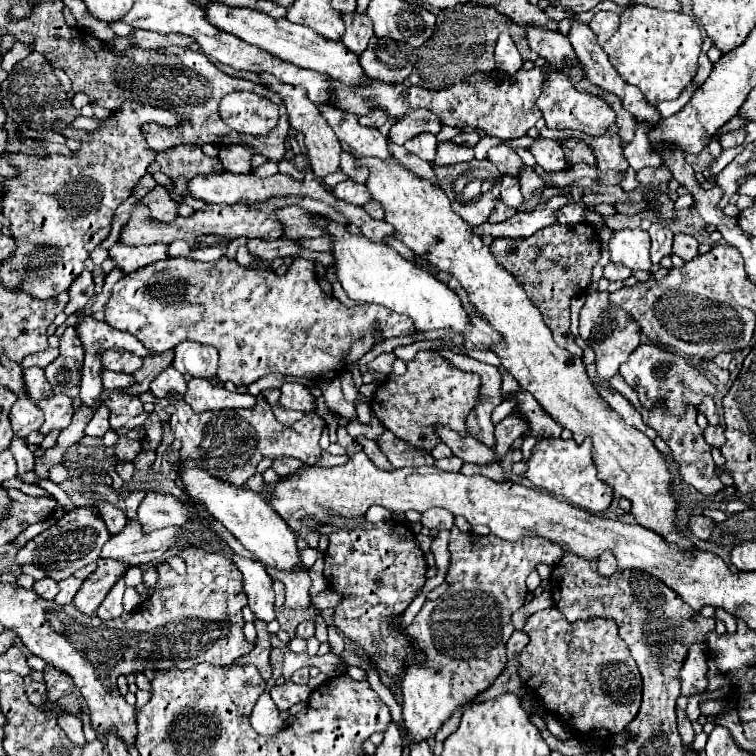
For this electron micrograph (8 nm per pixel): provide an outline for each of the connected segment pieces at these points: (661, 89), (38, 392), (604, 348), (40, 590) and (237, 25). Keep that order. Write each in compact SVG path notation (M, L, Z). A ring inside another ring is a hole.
M634 5L628 13L620 15L620 27L618 31L602 45L602 49L608 53L610 63L618 71L618 75L630 83L642 89L642 95L650 105L658 105L662 101L678 99L680 91L694 79L698 69L698 55L702 51L702 31L698 21L692 15L680 13L680 11L660 11L648 5Z
M28 367L28 369L24 369L24 379L26 379L26 391L28 391L30 399L38 401L38 399L52 395L52 389L50 389L50 383L46 381L44 369Z
M592 289L590 293L586 293L586 303L580 311L580 337L596 353L596 373L598 373L598 379L604 383L608 383L618 373L618 367L640 345L638 325L622 309L610 305L608 295L610 295L608 291Z
M46 577L46 579L40 579L34 583L34 591L44 599L54 599L58 593L58 583L54 583L50 577Z
M208 3L206 17L218 29L234 33L236 37L244 39L250 45L258 45L258 47L274 53L276 57L282 57L284 61L290 61L298 67L322 71L330 77L334 77L336 81L342 81L344 85L366 85L366 81L372 81L362 73L362 67L358 65L358 55L350 53L340 41L326 41L324 37L318 37L318 33L310 31L304 25L290 23L288 19L272 19L266 13L260 13L254 9L228 7L222 3Z

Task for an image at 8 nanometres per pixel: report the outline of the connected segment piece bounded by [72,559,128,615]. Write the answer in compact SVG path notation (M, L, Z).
M98 559L98 569L82 583L74 597L74 607L86 615L94 615L100 603L104 601L108 589L118 581L120 575L128 569L126 563L110 561L110 559Z

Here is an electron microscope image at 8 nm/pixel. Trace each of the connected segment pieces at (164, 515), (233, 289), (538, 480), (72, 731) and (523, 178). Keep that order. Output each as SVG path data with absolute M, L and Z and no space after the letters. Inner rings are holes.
M146 493L144 501L138 507L138 521L144 533L152 533L162 527L184 525L198 513L190 513L184 503L174 499L174 495Z
M226 255L220 257L216 263L204 263L204 261L196 261L196 259L186 259L186 257L170 257L166 261L156 261L154 265L146 265L134 273L128 273L124 275L112 289L112 297L110 301L106 303L104 307L104 313L106 313L106 323L112 325L114 329L120 329L120 331L128 331L132 333L142 345L146 345L148 349L154 349L154 351L168 351L168 349L174 349L178 343L186 341L186 339L192 339L192 341L198 341L198 343L204 343L204 345L212 345L218 349L220 353L220 363L218 363L218 373L216 377L226 383L226 381L232 381L236 387L246 387L250 385L252 381L256 381L258 377L264 377L268 373L282 373L282 375L288 375L288 377L306 377L310 381L326 381L334 375L338 375L346 365L348 361L354 363L358 361L370 347L374 347L374 333L376 333L376 325L380 327L380 331L384 333L384 337L400 337L400 335L410 335L414 333L414 323L410 321L410 317L406 315L398 315L386 307L380 307L380 305L354 305L354 307L346 307L344 303L340 303L336 297L330 297L326 295L320 285L318 285L318 279L314 277L314 263L308 261L308 259L294 259L290 269L286 271L286 275L276 275L274 271L270 269L252 269L252 267L244 267L244 265L238 265L234 259L228 259Z
M540 439L534 449L532 449L532 455L530 459L526 461L528 465L528 471L526 471L526 479L548 491L548 493L554 493L554 495L562 495L568 503L576 505L576 507L582 507L586 511L592 511L592 513L600 513L604 509L608 509L608 505L612 503L612 493L610 487L598 479L598 473L596 473L596 465L594 465L594 459L592 459L592 449L590 445L584 443L576 443L574 439Z
M64 715L58 719L58 725L64 729L64 733L72 739L72 743L76 745L86 745L86 737L82 733L82 721L78 721L78 717L72 715Z
M523 166L519 177L520 190L524 199L538 195L544 188L544 181L531 167Z

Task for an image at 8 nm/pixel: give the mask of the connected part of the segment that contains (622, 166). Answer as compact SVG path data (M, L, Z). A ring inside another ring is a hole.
M600 135L600 137L594 137L592 141L586 139L586 143L592 145L600 169L620 169L620 171L628 169L628 161L622 155L618 135Z

